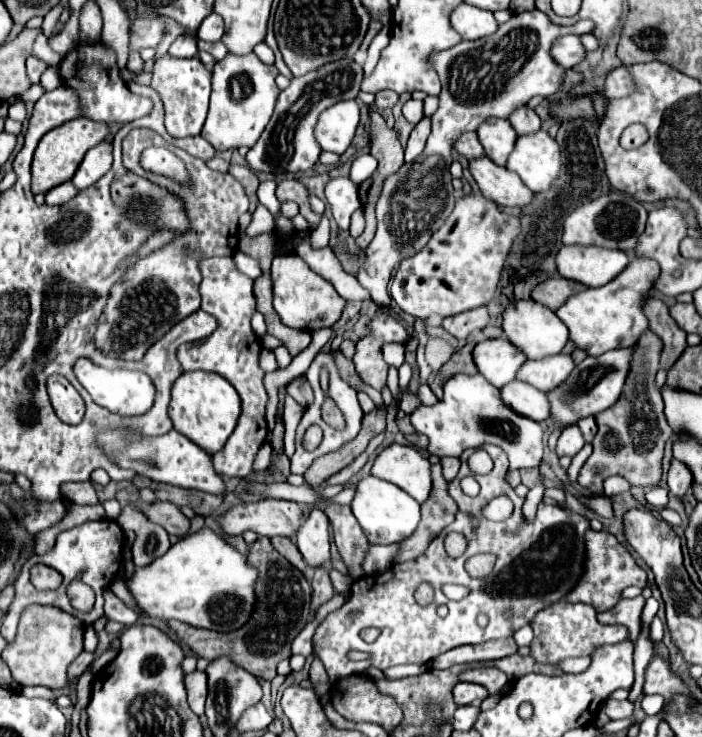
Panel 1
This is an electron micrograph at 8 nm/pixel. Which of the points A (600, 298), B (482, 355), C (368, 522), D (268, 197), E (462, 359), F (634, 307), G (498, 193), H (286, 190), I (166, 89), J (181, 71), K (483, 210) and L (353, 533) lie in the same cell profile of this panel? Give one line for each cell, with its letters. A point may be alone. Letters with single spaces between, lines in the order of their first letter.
A F
B
C
D
E
G
H
I J
K
L

